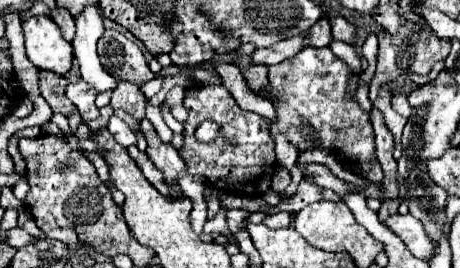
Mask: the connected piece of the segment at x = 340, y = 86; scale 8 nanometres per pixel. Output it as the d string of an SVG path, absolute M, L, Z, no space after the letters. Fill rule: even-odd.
M303 48L295 58L271 66L265 98L269 94L277 96L275 110L279 116L279 120L271 126L271 136L285 134L301 152L311 148L327 148L333 154L341 152L341 164L347 170L379 184L383 180L383 172L375 156L373 126L367 114L359 108L357 100L347 98L345 94L349 76L351 72L345 62L341 62L329 48ZM299 118L305 118L313 126L313 132L317 136L315 142L309 142L301 134Z

